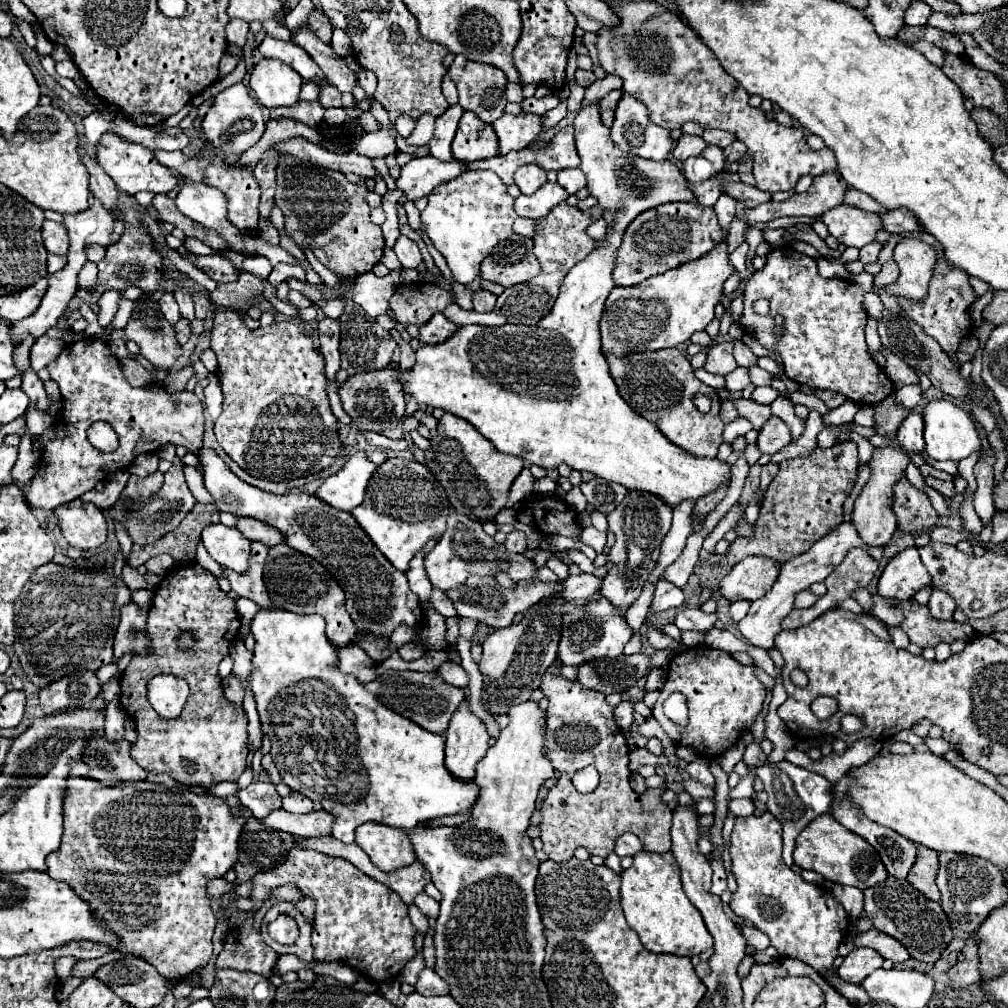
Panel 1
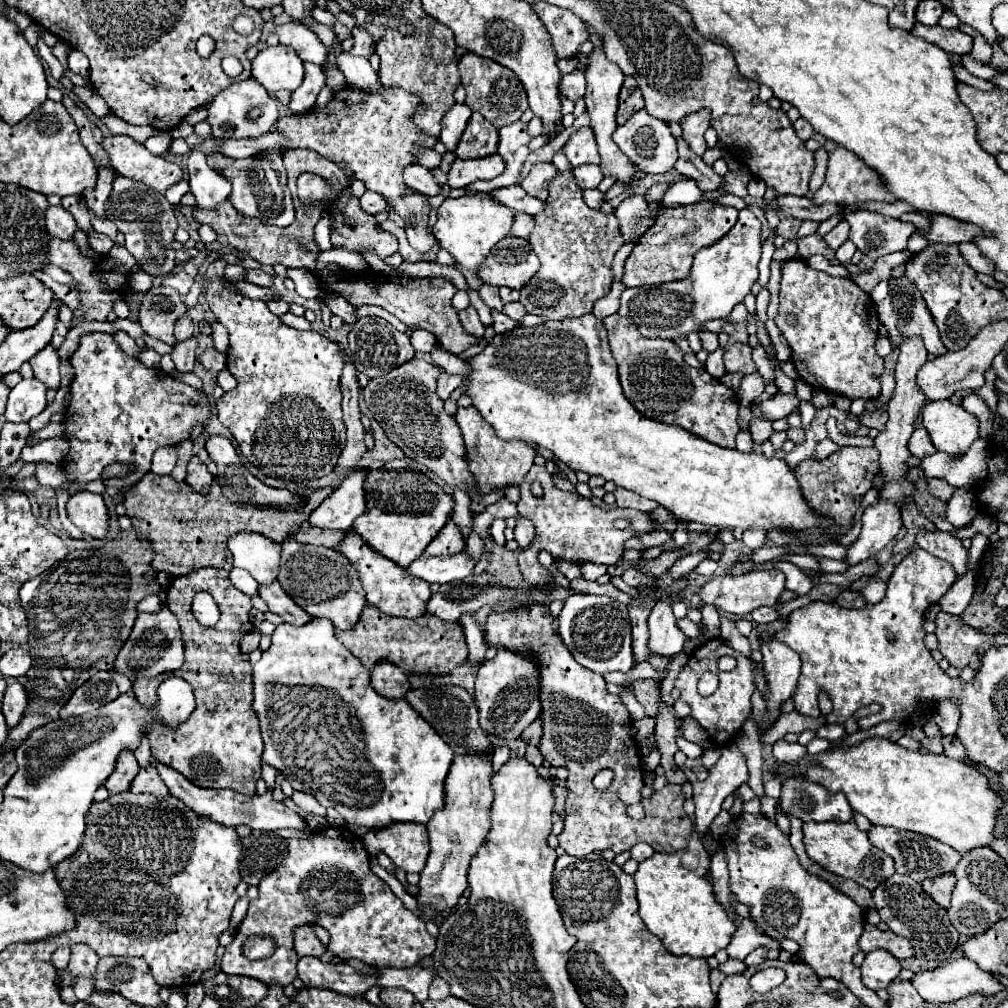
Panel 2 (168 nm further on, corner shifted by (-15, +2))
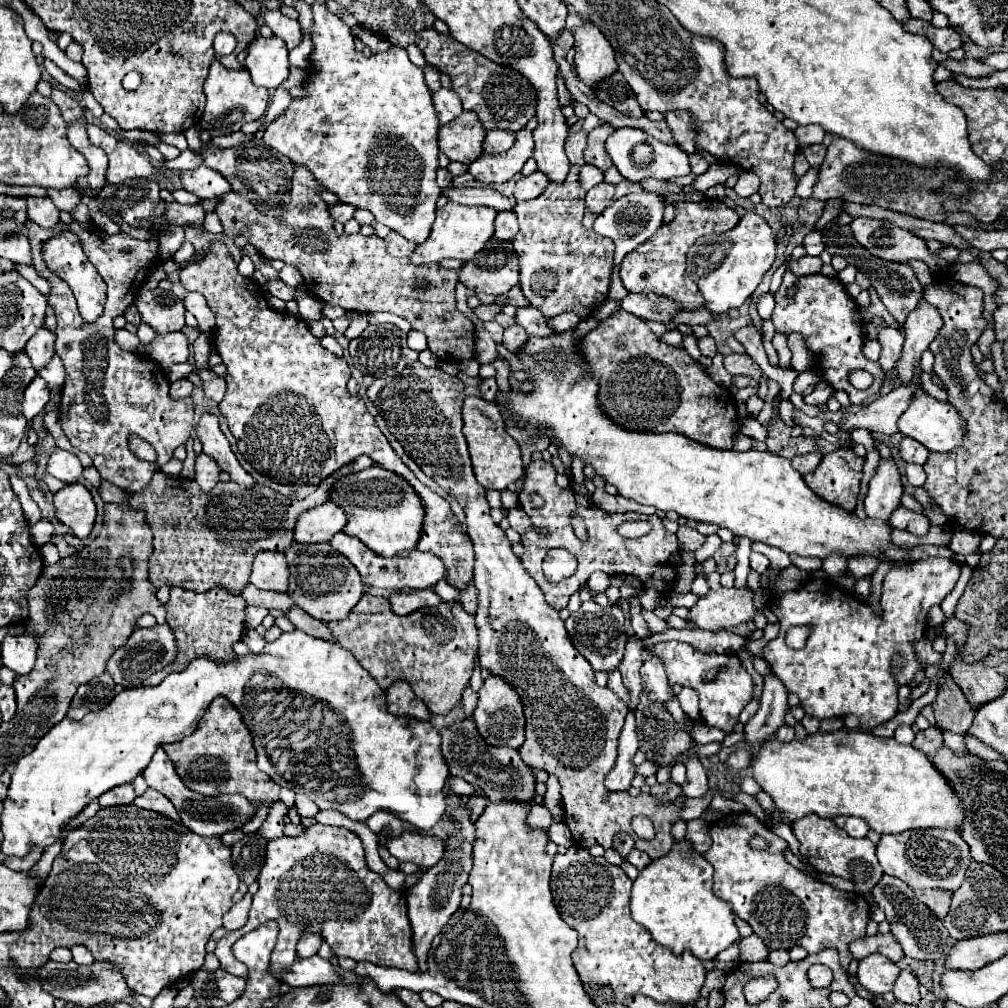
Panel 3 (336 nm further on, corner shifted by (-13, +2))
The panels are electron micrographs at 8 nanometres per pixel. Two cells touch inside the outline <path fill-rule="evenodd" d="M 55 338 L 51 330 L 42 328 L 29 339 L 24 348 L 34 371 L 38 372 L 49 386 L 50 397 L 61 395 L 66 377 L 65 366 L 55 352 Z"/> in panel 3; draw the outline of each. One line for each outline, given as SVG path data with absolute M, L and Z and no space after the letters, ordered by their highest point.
M42 328L25 344L24 351L28 355L31 364L33 364L34 371L44 370L44 367L49 365L53 354L56 354L55 338L56 336L51 330Z
M53 354L49 365L44 367L44 370L38 371L38 374L49 386L50 397L59 397L66 377L65 366L59 355Z

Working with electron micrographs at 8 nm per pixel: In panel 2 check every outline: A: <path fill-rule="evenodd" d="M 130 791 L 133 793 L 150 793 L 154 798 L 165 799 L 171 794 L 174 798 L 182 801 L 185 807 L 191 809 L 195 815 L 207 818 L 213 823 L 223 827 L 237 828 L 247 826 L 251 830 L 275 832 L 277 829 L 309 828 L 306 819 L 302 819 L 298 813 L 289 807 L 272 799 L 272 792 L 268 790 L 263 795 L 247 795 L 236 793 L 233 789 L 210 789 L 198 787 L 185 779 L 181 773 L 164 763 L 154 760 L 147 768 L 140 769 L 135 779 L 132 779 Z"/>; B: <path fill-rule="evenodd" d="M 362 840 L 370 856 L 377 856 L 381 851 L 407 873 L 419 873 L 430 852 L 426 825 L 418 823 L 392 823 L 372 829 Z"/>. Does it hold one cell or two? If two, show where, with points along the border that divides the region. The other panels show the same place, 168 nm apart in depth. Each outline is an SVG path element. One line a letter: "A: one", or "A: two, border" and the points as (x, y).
A: two, border (153, 763), (158, 776), (169, 793)
B: one

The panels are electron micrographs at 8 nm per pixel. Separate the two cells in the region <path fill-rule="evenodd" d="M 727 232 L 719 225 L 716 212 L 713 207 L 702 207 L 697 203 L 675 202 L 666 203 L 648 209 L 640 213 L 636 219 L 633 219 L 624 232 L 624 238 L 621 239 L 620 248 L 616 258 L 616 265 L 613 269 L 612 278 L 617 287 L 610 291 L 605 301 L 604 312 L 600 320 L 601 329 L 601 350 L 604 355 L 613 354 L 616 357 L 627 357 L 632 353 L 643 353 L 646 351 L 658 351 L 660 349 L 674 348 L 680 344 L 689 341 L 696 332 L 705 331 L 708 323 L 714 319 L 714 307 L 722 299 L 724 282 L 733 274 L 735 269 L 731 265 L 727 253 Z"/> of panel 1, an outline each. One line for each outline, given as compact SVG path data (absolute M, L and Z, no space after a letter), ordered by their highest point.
M666 203L648 209L633 219L624 232L613 269L616 286L629 287L641 281L666 273L682 263L706 257L727 240L727 232L719 225L713 207L697 203Z
M721 242L704 258L682 263L638 285L614 287L599 324L603 354L623 358L632 353L674 348L696 332L705 331L715 317L714 307L722 299L722 286L735 271L728 256L727 242Z

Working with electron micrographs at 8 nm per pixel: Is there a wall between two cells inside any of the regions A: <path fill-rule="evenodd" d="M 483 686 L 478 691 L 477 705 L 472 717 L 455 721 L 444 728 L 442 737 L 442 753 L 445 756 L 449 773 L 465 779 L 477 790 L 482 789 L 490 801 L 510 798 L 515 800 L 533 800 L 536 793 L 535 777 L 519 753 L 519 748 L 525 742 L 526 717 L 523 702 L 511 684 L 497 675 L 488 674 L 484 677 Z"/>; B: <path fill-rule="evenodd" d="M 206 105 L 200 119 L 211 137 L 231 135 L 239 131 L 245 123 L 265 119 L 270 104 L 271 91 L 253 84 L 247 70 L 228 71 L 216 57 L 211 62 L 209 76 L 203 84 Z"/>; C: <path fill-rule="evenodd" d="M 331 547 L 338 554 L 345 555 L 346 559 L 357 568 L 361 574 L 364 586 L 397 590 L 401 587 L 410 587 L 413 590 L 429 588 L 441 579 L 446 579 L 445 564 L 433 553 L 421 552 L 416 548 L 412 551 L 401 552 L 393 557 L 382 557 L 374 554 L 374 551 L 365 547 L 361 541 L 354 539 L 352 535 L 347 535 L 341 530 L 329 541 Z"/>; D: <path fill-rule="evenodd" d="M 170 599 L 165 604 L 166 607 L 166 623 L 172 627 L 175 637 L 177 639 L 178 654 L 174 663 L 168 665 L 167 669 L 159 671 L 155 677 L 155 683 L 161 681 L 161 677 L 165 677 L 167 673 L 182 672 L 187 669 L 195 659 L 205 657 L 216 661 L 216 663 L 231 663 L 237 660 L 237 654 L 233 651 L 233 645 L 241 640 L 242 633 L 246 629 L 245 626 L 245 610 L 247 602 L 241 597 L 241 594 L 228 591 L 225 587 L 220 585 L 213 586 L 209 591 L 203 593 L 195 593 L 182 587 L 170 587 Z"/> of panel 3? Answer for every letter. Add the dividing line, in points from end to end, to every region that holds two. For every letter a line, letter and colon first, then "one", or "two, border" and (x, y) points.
A: two, border (472, 717), (476, 730), (489, 744), (510, 746), (517, 750)
B: one
C: one
D: one

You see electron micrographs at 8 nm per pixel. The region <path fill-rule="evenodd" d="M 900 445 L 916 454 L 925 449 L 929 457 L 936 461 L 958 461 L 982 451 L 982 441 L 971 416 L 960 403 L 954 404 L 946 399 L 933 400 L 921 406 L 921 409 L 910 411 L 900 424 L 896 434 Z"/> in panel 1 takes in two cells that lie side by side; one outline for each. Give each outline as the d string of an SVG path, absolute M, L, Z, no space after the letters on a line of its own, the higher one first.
M946 399L933 400L921 406L923 412L925 452L936 461L958 461L982 451L982 441L971 416L960 403Z
M918 408L910 411L906 419L902 421L897 431L896 438L904 449L918 454L925 449L923 431L923 412L922 409Z

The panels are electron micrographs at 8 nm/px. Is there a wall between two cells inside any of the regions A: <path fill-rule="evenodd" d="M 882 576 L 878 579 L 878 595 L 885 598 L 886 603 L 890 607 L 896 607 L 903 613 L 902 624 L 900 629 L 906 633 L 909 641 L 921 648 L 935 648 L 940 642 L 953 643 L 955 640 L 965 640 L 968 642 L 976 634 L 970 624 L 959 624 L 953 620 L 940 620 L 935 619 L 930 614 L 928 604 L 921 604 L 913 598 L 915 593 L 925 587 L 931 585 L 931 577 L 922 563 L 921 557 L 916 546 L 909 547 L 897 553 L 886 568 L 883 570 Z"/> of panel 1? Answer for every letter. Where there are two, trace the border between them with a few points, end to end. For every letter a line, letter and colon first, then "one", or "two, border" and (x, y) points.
A: two, border (885, 598), (899, 598), (912, 598)

